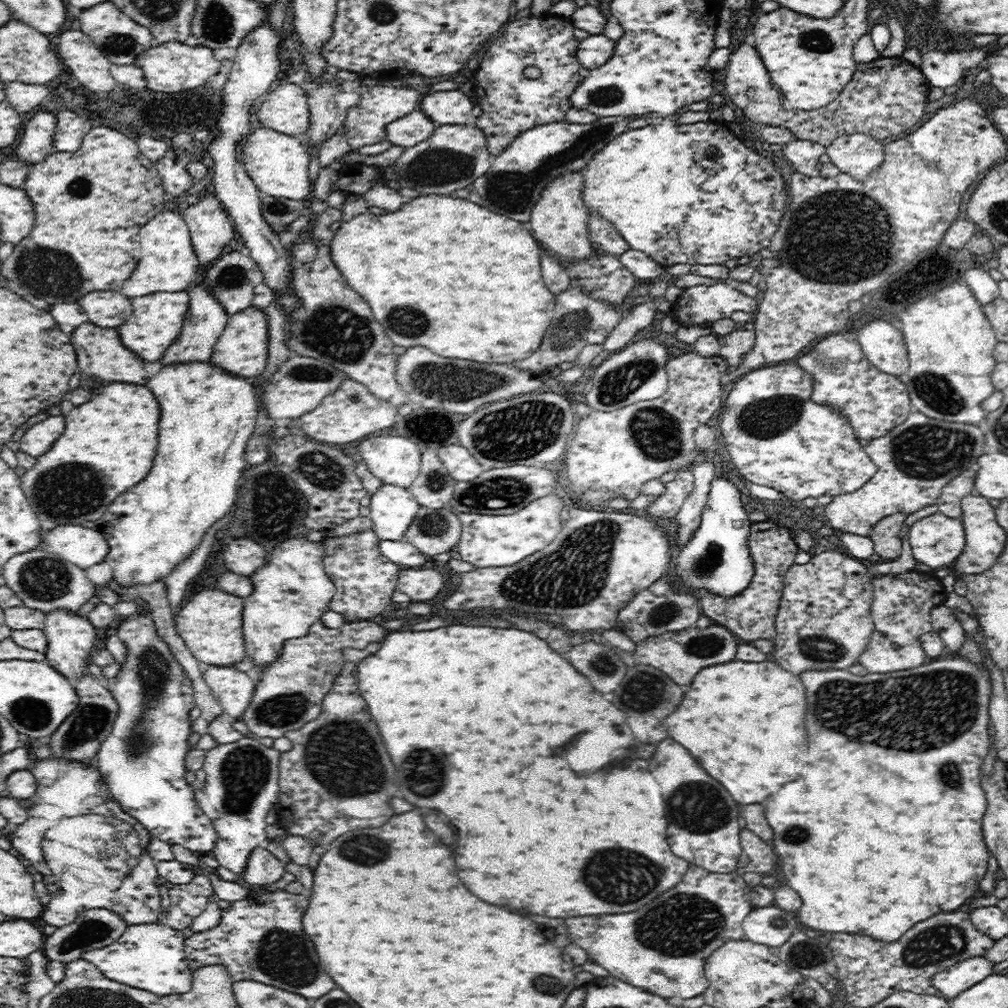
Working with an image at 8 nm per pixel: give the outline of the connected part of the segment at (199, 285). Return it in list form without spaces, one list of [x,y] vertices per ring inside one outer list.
[[[197,281],[188,289],[189,309],[180,336],[168,347],[162,364],[180,362],[202,362],[210,360],[214,345],[228,324],[229,314],[218,302],[215,294],[205,286],[205,281]]]

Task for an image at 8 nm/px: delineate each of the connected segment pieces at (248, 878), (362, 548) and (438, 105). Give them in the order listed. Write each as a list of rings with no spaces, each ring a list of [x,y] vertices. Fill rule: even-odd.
[[[265,846],[256,847],[246,860],[246,868],[241,874],[244,882],[252,886],[266,887],[278,882],[284,876],[285,866]]]
[[[358,532],[346,538],[326,538],[327,557],[324,560],[326,574],[336,586],[336,596],[329,603],[330,611],[339,612],[347,622],[362,621],[384,615],[382,610],[390,606],[393,592],[396,591],[398,576],[402,566],[393,564],[383,556],[378,536],[371,532]]]
[[[467,88],[453,91],[428,92],[420,109],[438,125],[474,123],[473,110],[477,100],[471,101]]]

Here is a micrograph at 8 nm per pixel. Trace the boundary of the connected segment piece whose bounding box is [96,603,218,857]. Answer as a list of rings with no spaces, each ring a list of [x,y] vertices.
[[[141,603],[137,608],[136,613],[124,619],[116,630],[118,638],[126,643],[126,660],[113,678],[103,680],[104,686],[116,699],[119,711],[110,734],[98,750],[97,769],[122,810],[140,822],[152,838],[171,845],[180,844],[199,856],[208,857],[218,840],[217,830],[204,811],[197,806],[194,786],[188,784],[184,777],[184,758],[189,749],[188,738],[191,733],[188,714],[195,707],[193,684],[174,659],[169,644],[157,634],[151,610],[144,610]]]

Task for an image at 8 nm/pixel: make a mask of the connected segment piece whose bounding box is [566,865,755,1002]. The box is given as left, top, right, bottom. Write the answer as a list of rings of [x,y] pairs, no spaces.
[[[690,865],[688,872],[672,890],[646,904],[646,908],[616,916],[606,914],[568,918],[566,926],[570,938],[580,948],[584,948],[590,960],[608,970],[610,976],[660,996],[663,1000],[690,1000],[703,995],[708,988],[709,982],[705,975],[707,958],[725,942],[744,938],[742,922],[755,908],[750,901],[750,889],[742,878],[742,872],[718,874]]]

